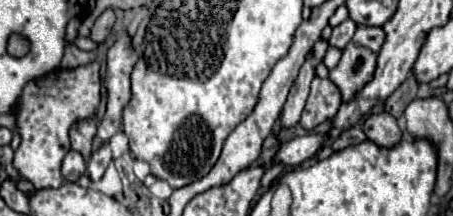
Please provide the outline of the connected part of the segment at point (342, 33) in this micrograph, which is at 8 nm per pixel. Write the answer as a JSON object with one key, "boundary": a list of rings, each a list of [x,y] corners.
{"boundary":[[[347,18],[345,22],[341,22],[339,26],[333,28],[333,34],[331,34],[331,38],[329,38],[329,44],[343,50],[343,48],[347,46],[347,42],[353,38],[355,28],[357,28],[357,24],[351,22],[351,18]]]}

